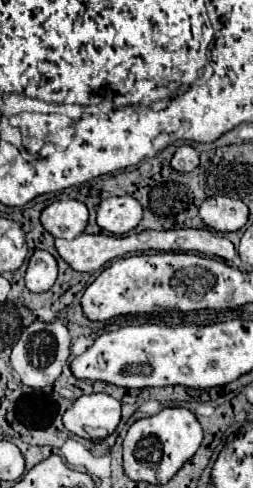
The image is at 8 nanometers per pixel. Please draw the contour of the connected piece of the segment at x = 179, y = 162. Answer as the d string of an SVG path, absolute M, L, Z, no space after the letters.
M181 146L171 158L171 166L179 172L191 172L199 166L199 152L193 146Z

